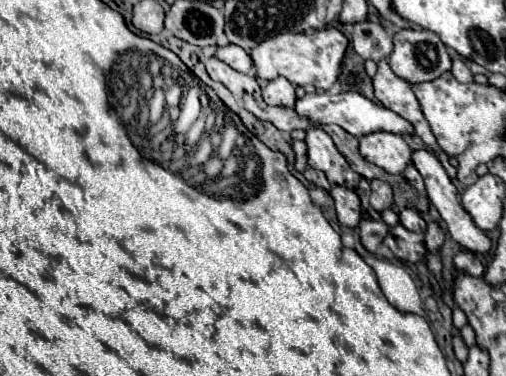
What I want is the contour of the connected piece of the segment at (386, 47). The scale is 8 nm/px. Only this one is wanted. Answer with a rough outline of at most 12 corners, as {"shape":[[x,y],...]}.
{"shape":[[373,21],[353,25],[351,45],[375,63],[393,51],[391,35]]}

